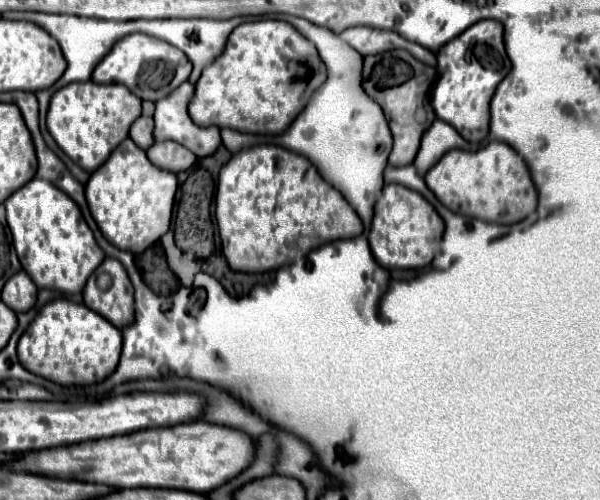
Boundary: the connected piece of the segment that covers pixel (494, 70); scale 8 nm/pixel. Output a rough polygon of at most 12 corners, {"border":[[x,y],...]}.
{"border":[[475,22],[437,52],[431,106],[469,142],[509,70],[503,24]]}

